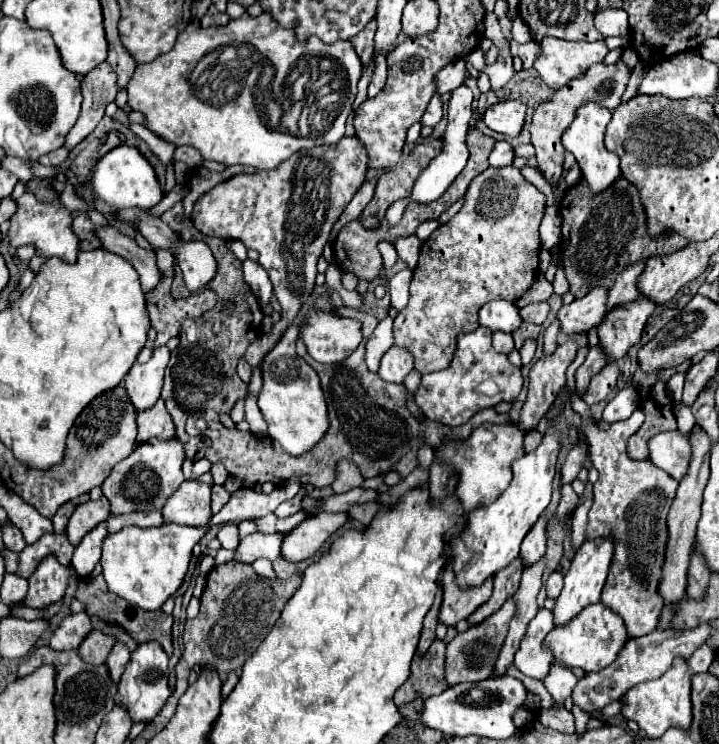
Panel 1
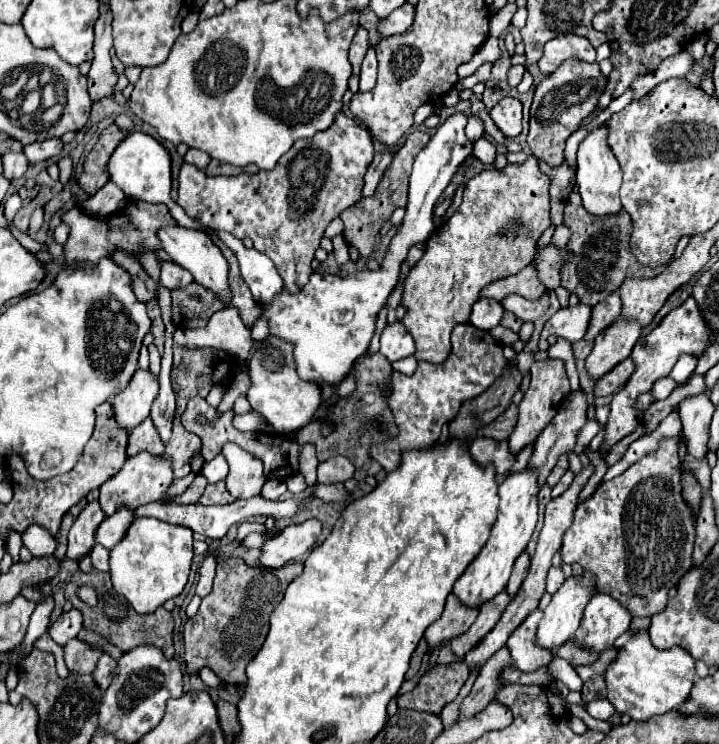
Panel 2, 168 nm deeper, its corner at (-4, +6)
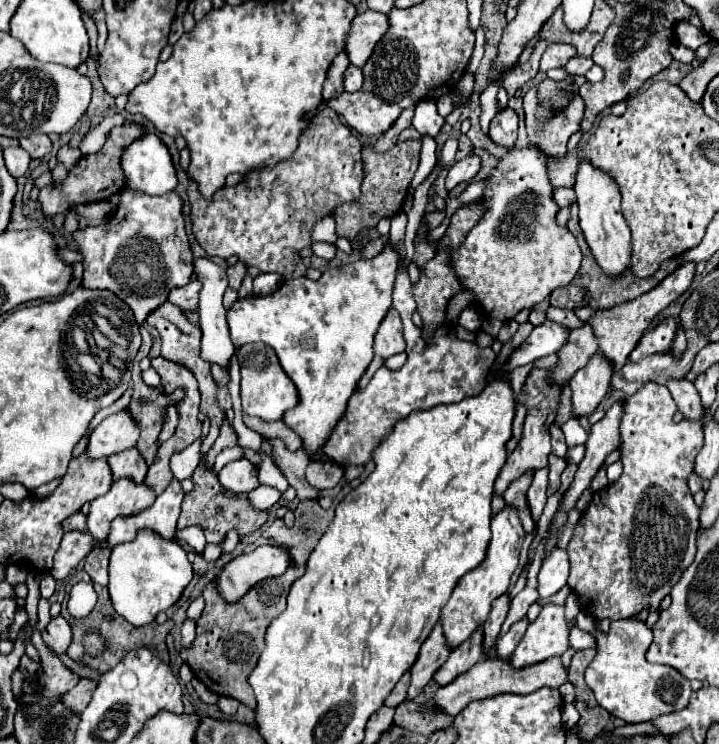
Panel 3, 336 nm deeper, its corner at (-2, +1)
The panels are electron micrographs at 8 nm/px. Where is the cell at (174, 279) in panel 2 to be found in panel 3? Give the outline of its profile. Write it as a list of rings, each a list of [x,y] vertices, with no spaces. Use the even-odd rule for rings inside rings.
[[[192,280],[182,288],[172,288],[168,294],[168,300],[178,306],[180,310],[196,310],[198,308],[198,292],[200,292],[200,282]]]

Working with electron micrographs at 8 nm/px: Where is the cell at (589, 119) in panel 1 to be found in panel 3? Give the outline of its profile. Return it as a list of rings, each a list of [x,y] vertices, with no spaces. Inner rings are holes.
[[[580,160],[574,190],[576,190],[578,206],[580,206],[580,228],[586,236],[586,242],[596,262],[602,266],[606,274],[610,276],[620,274],[622,270],[630,266],[630,228],[620,210],[622,196],[616,186],[616,180],[604,170],[596,168],[592,162]]]

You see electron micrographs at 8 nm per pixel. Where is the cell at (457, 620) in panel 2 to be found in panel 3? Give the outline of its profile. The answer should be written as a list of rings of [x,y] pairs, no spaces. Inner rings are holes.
[[[438,622],[434,626],[434,630],[430,632],[430,636],[426,638],[426,642],[420,648],[418,660],[412,666],[412,684],[408,688],[408,700],[416,698],[416,694],[432,680],[434,672],[446,662],[446,658],[450,656],[452,648],[446,644],[446,636],[442,630],[442,622]]]

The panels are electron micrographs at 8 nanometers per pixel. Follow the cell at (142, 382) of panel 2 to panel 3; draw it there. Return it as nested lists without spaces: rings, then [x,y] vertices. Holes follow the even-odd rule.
[[[128,408],[110,414],[104,418],[92,432],[88,442],[88,456],[90,458],[106,458],[110,454],[122,452],[138,442],[138,424]]]

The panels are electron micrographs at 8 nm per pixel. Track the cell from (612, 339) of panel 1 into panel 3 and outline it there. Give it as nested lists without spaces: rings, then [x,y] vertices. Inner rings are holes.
[[[596,352],[590,362],[572,376],[570,388],[574,416],[590,416],[598,408],[610,390],[612,372],[612,362],[602,356],[602,352]]]

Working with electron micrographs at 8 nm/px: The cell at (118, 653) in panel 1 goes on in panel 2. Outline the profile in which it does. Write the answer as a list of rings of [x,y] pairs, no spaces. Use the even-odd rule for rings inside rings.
[[[104,653],[104,655],[98,659],[96,669],[92,671],[92,679],[96,679],[96,685],[100,685],[102,691],[106,691],[108,685],[112,683],[114,669],[116,669],[116,661],[114,661],[110,655]]]

